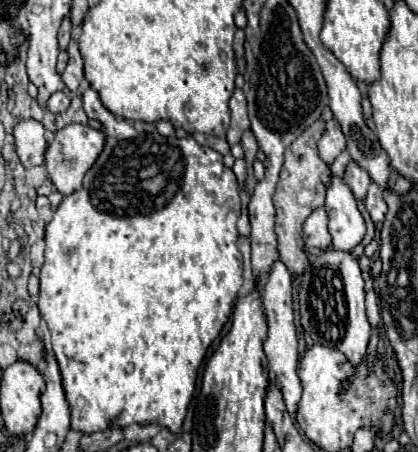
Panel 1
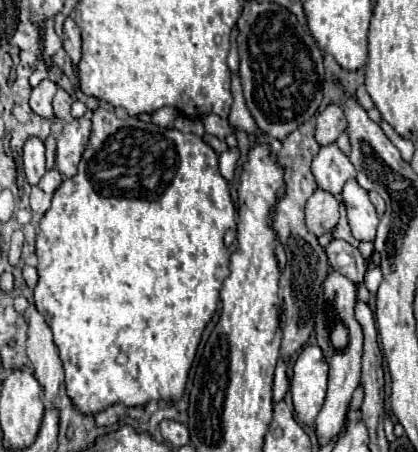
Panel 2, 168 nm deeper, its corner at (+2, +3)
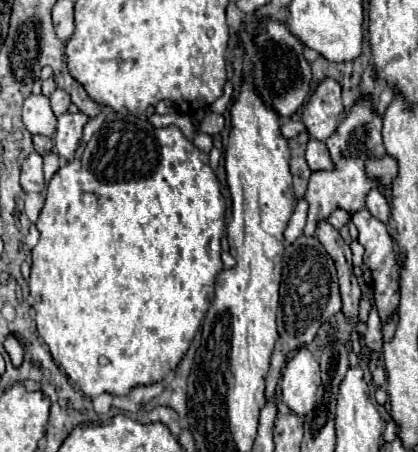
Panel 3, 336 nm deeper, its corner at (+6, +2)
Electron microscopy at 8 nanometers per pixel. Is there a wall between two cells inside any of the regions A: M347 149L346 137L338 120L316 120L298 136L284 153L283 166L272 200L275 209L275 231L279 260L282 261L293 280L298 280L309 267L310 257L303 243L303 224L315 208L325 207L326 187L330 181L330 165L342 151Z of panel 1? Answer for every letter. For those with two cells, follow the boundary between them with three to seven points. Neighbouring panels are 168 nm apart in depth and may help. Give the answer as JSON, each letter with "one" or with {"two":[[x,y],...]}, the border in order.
{"A":{"two":[[325,122],[316,146],[318,154],[329,165]]}}

